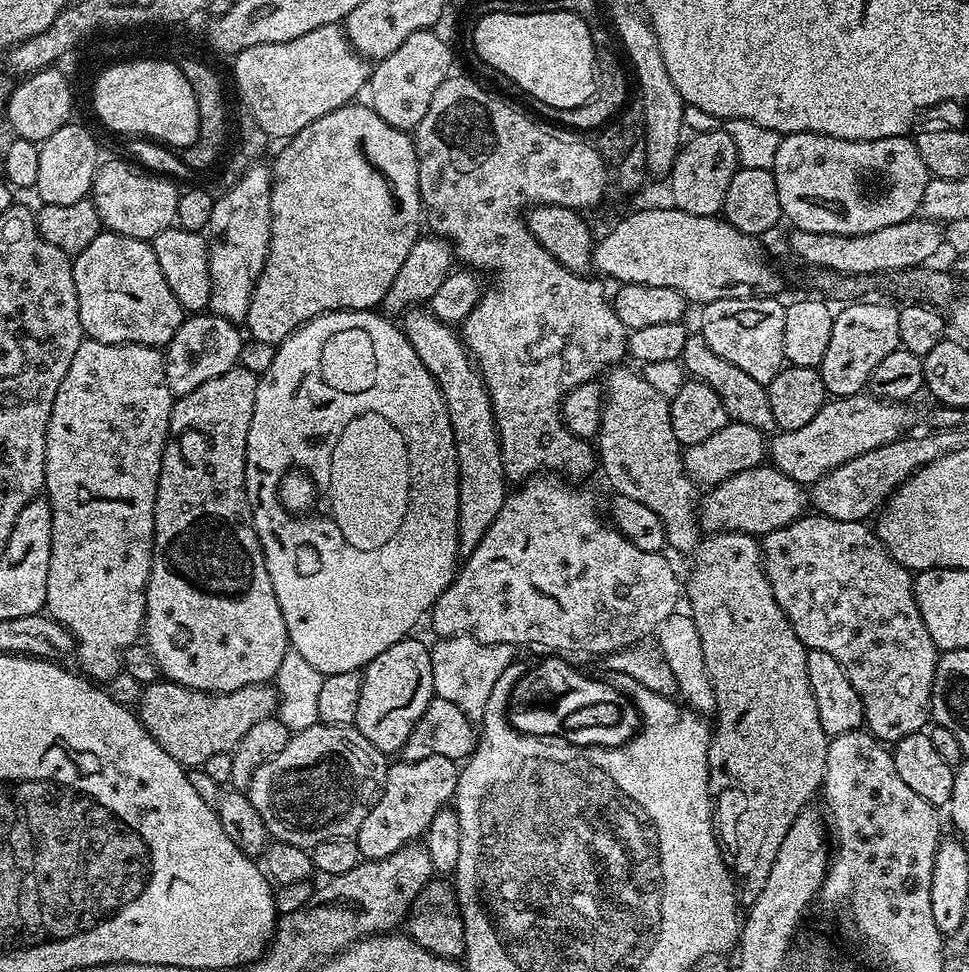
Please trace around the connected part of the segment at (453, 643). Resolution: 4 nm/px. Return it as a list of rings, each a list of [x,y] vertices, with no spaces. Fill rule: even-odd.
[[[468,635],[441,637],[430,648],[432,687],[435,697],[453,702],[469,719],[479,720],[484,716],[486,700],[490,698],[491,687],[506,666],[515,661],[515,649],[510,646],[491,646],[480,643]]]

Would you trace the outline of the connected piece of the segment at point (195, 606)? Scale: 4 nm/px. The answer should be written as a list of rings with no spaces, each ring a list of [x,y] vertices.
[[[237,366],[226,370],[226,374],[218,374],[218,378],[210,378],[210,382],[202,382],[198,390],[190,390],[190,394],[179,397],[172,405],[168,441],[162,454],[162,470],[158,478],[154,502],[154,550],[150,578],[146,586],[146,614],[142,640],[155,658],[156,665],[160,667],[160,675],[163,679],[173,680],[175,684],[181,684],[199,692],[233,692],[242,690],[242,686],[275,681],[278,666],[282,666],[282,658],[286,658],[286,654],[290,651],[286,622],[282,619],[282,610],[278,606],[278,598],[274,594],[270,574],[266,570],[262,546],[258,542],[258,534],[252,525],[252,511],[246,490],[246,434],[250,434],[250,418],[254,418],[257,379],[257,373]]]

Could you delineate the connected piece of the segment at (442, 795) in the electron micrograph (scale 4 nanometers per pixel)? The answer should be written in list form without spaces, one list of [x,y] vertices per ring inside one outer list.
[[[435,756],[418,762],[401,759],[399,763],[389,763],[378,802],[356,831],[354,839],[363,859],[381,860],[419,841],[438,810],[453,803],[460,777],[457,761]]]

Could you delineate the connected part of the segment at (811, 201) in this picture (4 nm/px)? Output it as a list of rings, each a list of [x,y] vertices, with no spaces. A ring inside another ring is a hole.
[[[790,132],[781,139],[770,171],[774,174],[774,186],[778,186],[778,202],[785,221],[796,224],[792,226],[801,232],[839,236],[870,234],[882,230],[882,226],[913,219],[920,211],[922,194],[926,194],[930,179],[915,139],[907,135],[881,140],[843,140],[823,136],[821,132]]]

